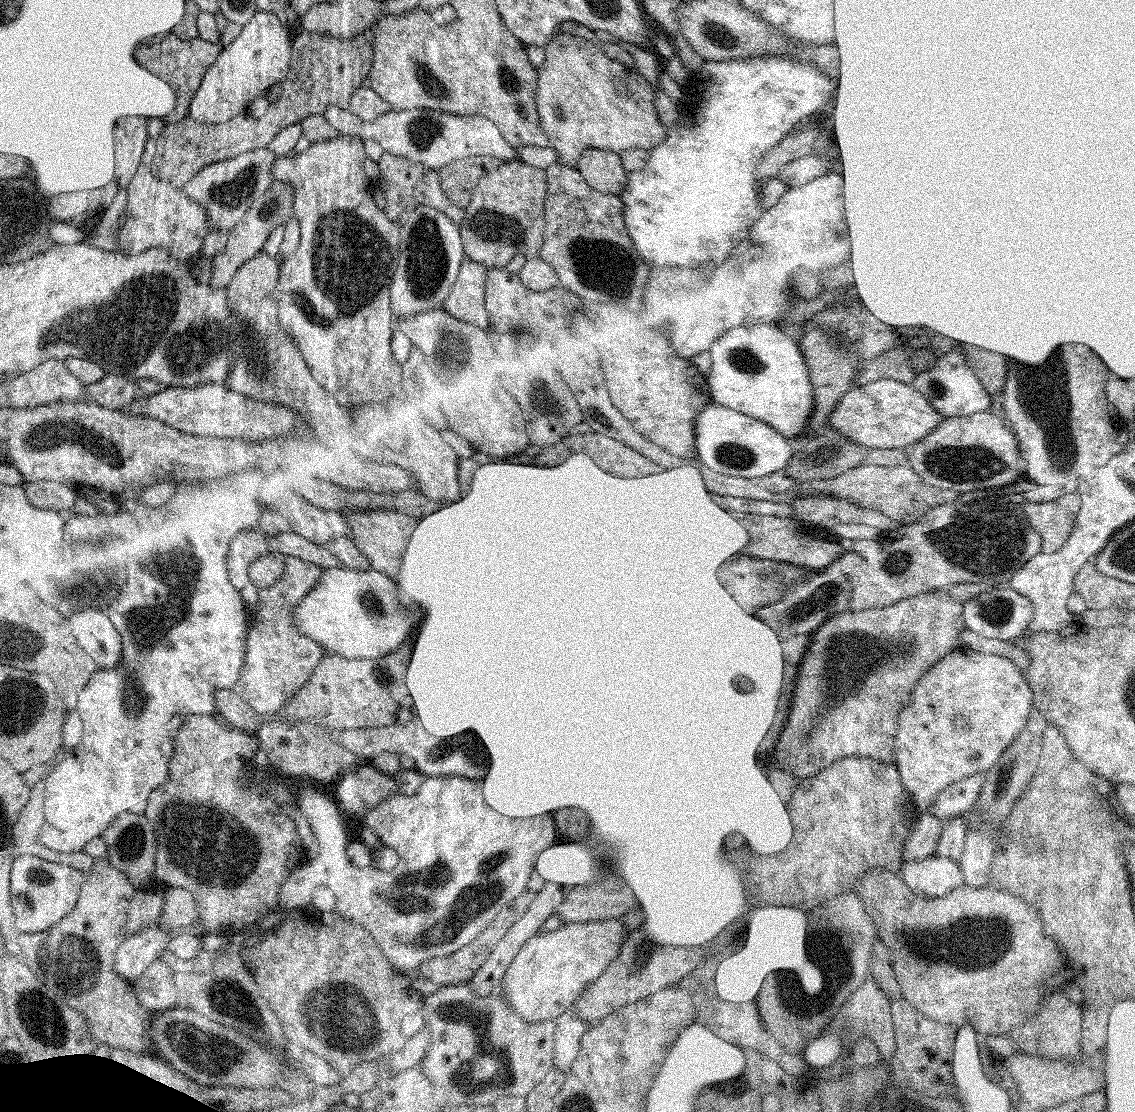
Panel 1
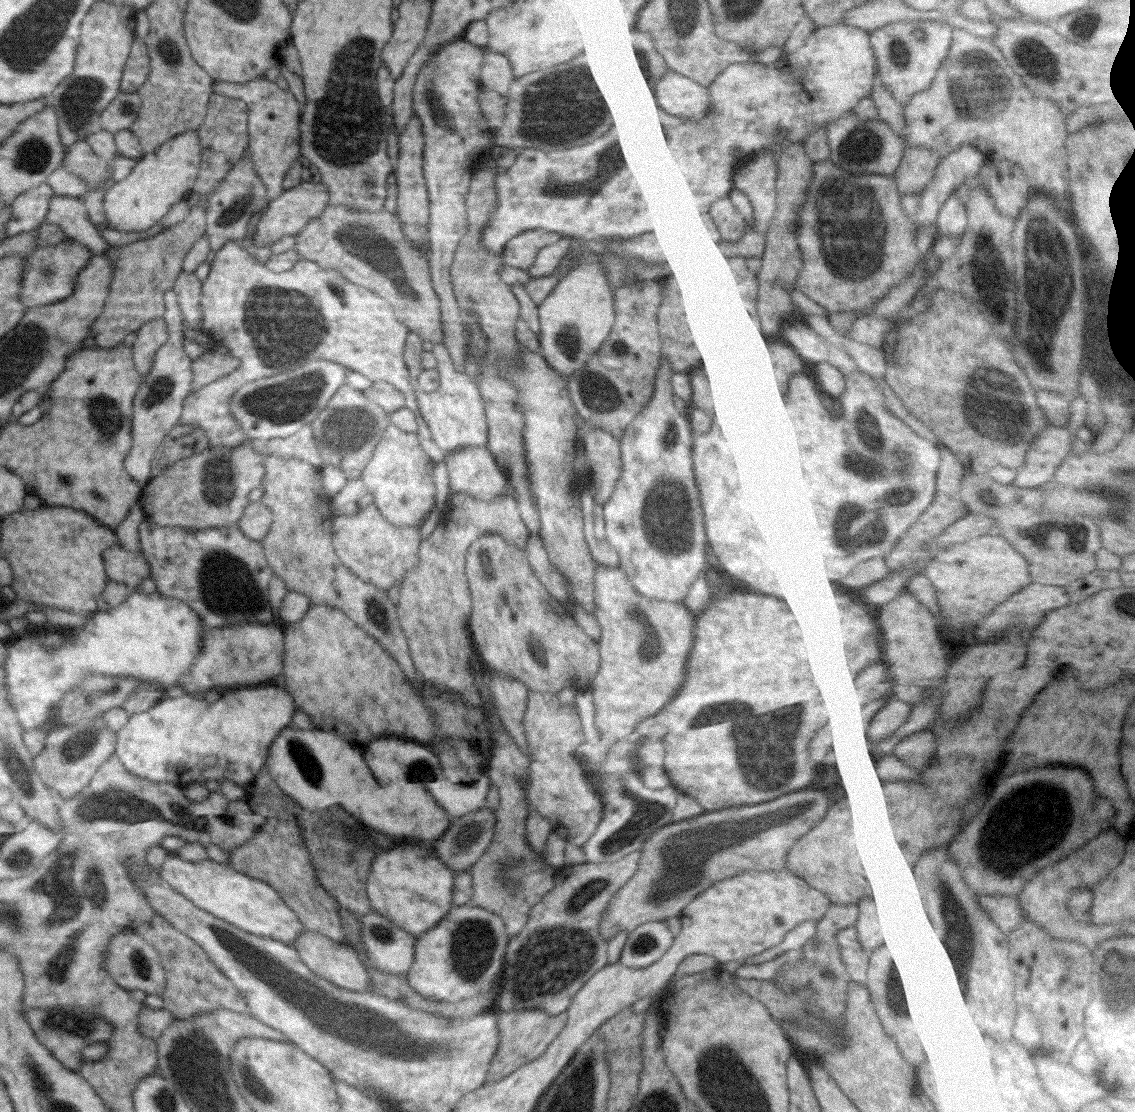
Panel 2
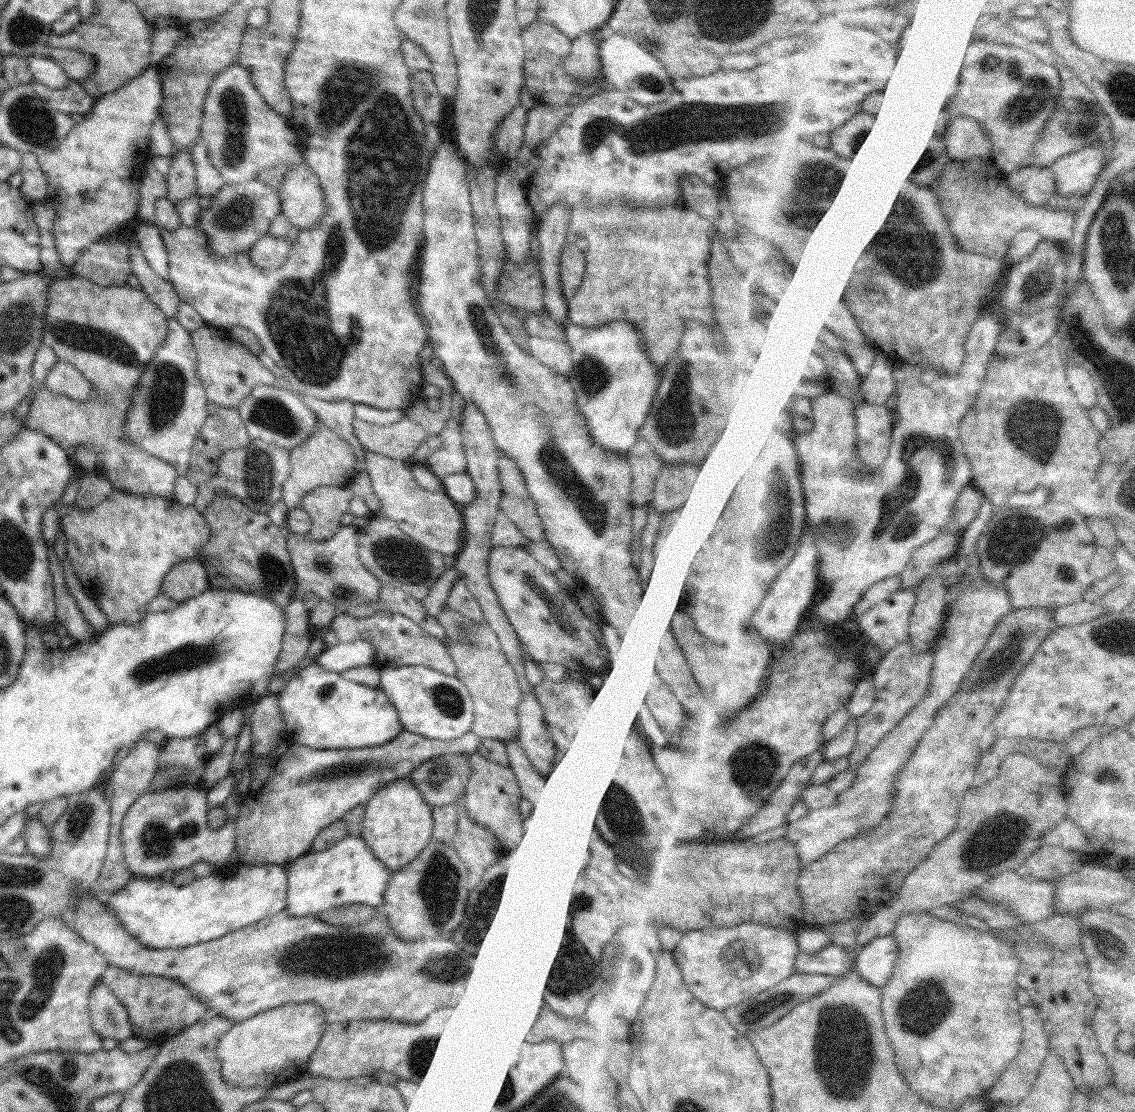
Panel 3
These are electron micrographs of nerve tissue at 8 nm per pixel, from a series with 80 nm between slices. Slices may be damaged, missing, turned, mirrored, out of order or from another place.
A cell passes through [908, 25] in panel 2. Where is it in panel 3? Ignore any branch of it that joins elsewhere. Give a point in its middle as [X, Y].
[1017, 96]

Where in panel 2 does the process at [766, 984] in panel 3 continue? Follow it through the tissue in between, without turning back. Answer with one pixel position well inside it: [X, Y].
[733, 920]

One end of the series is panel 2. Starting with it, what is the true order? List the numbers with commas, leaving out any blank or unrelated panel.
2, 1, 3

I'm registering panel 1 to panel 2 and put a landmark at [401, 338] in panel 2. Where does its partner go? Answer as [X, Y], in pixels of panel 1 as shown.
[359, 396]

